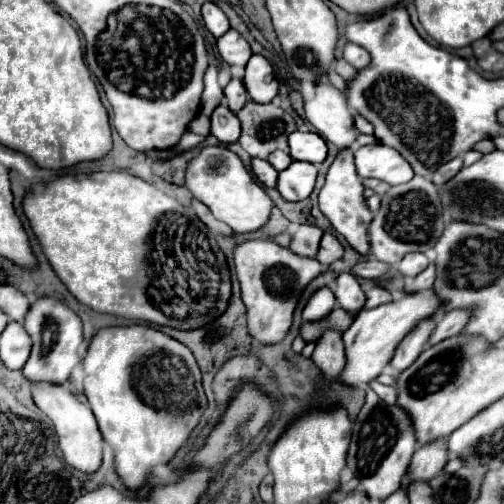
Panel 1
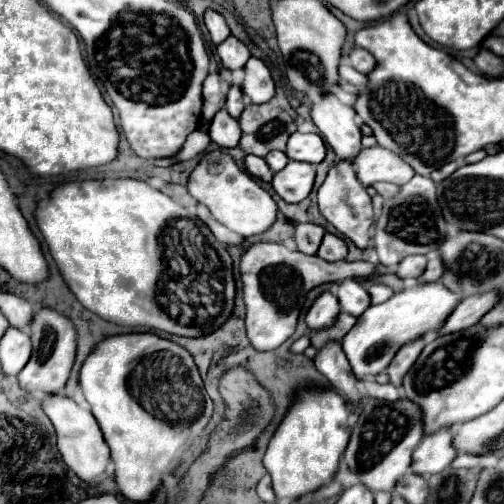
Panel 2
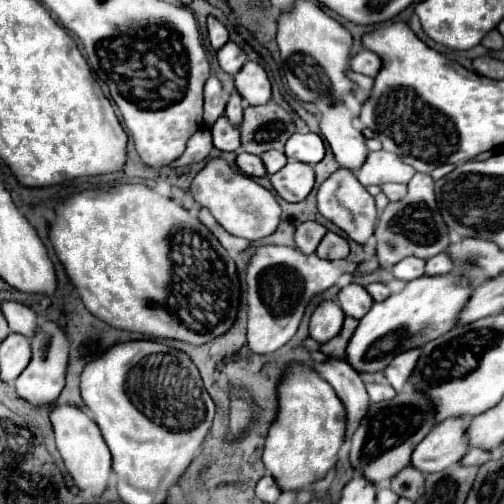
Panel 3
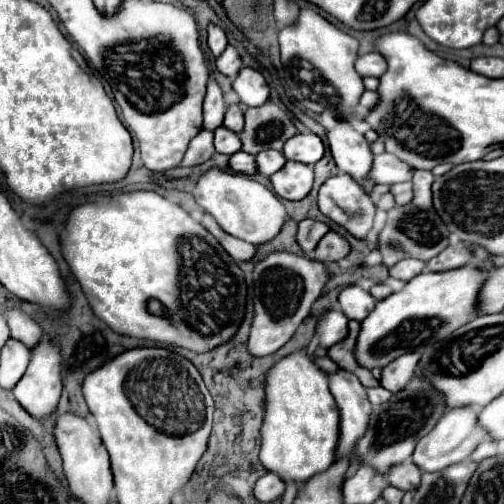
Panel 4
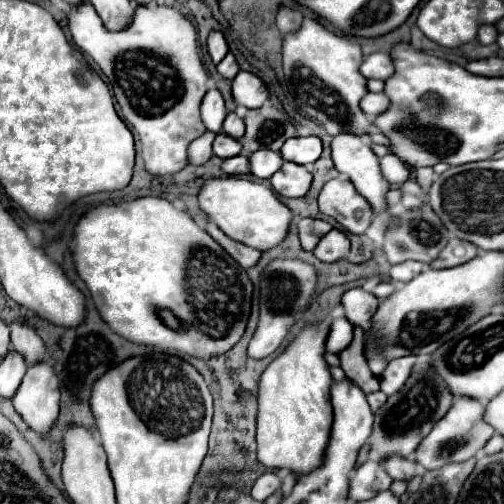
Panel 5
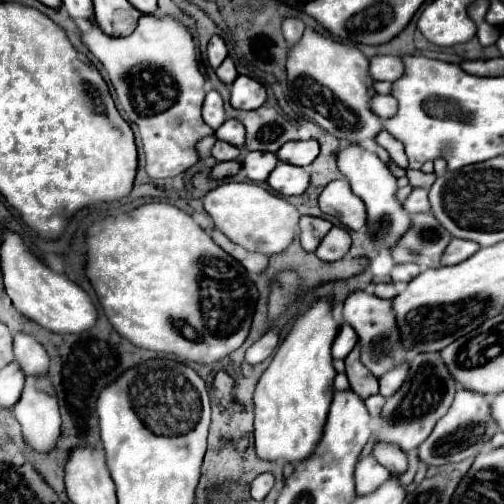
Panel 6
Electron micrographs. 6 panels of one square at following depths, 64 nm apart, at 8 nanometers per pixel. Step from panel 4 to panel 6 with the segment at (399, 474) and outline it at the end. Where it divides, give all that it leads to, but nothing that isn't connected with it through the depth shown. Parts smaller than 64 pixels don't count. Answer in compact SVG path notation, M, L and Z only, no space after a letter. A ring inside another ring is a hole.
M376 442L372 454L382 466L386 466L394 474L402 474L406 470L406 466L408 466L406 454L400 452L400 448L396 448L396 444L380 444L380 442Z

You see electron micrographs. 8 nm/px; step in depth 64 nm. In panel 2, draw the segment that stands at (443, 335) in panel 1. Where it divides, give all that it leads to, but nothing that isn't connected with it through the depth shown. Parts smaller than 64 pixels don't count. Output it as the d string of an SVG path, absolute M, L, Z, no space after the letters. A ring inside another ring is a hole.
M480 292L476 296L464 298L456 306L456 310L450 314L450 318L446 320L440 334L458 332L458 330L464 330L464 328L476 324L478 320L482 320L482 316L486 312L490 312L494 308L494 304L498 304L498 298L500 298L500 292Z

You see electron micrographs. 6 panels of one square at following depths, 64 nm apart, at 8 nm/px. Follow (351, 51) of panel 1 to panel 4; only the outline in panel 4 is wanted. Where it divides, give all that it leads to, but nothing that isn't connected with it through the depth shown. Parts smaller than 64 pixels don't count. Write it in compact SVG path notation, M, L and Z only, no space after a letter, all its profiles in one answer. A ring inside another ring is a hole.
M370 52L370 54L364 54L356 60L356 72L360 76L374 76L374 78L380 78L384 72L388 70L388 64L384 60L384 56L380 56L378 52Z

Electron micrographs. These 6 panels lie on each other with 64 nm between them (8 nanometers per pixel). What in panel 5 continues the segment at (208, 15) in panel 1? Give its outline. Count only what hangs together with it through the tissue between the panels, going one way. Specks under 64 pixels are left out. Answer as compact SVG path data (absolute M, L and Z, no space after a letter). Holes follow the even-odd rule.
M210 32L208 36L208 52L210 52L210 58L214 64L222 62L222 58L228 54L228 44L222 36L222 32Z

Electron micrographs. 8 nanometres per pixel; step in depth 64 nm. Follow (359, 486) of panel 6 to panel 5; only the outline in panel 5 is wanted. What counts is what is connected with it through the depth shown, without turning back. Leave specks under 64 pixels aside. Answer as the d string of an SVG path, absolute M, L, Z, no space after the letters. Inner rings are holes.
M368 460L356 468L350 480L350 500L354 502L368 500L378 492L390 488L390 484L392 484L392 478L388 476L388 472L384 472L382 464Z

